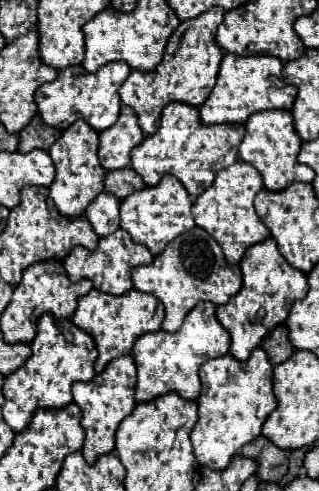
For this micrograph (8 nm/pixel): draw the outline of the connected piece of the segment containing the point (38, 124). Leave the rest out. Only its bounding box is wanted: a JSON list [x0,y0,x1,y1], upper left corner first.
[18,115,60,153]

